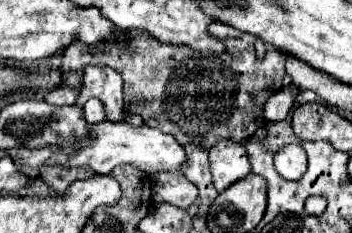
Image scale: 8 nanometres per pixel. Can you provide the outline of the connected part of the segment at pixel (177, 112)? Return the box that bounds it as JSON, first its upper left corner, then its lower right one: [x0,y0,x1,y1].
[62,30,286,148]

